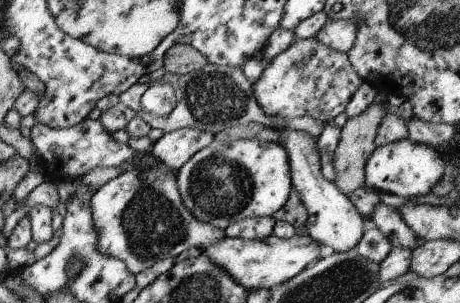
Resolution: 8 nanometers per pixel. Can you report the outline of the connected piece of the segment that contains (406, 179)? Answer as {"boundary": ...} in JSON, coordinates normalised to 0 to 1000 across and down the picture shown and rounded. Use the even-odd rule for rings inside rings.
{"boundary":[[[887,459],[817,485],[791,548],[791,607],[798,627],[872,650],[907,650],[937,637],[937,620],[963,578],[965,538],[950,498]]]}

